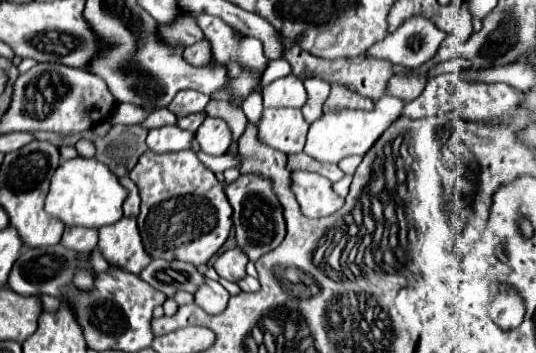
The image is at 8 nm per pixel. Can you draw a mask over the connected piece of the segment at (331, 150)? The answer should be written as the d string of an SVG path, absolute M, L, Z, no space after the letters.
M384 96L375 104L372 112L366 110L352 110L352 108L342 108L342 110L328 110L316 120L306 136L306 148L304 152L312 156L318 162L340 162L346 156L364 156L370 146L380 138L380 134L394 122L394 118L400 116L404 110L406 102L402 98Z

